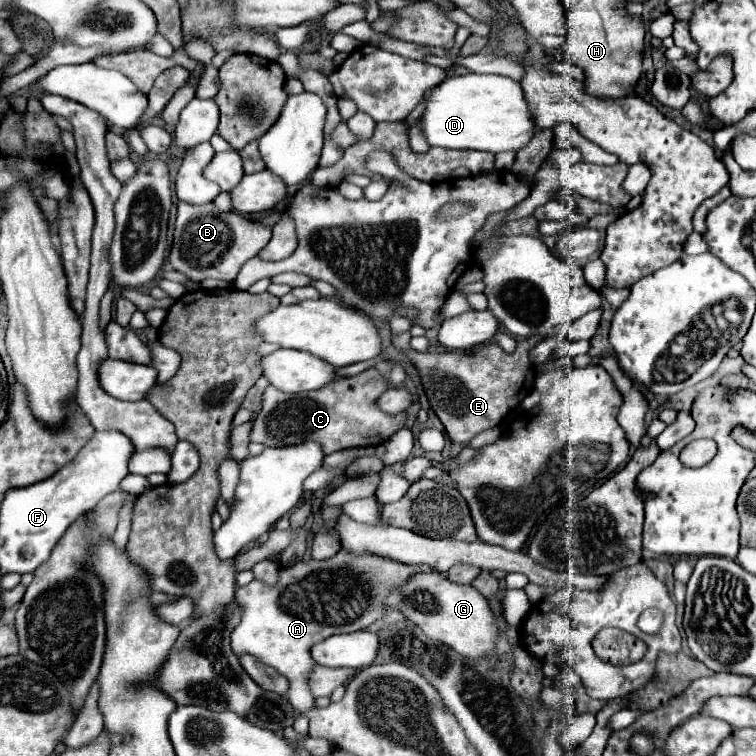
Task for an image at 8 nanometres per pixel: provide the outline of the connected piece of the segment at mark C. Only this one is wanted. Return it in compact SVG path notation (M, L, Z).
M367 369L357 377L335 381L327 389L311 393L283 393L269 385L263 393L263 407L253 421L251 441L267 447L291 445L297 441L319 441L323 451L335 453L355 447L377 447L407 425L407 413L389 415L377 407L377 399L387 391L387 381L377 369Z

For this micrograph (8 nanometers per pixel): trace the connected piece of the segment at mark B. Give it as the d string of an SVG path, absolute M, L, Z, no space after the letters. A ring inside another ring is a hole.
M179 201L177 209L179 211L175 221L175 235L169 253L169 263L175 271L185 273L193 281L203 281L203 279L235 281L241 265L247 259L255 257L271 239L271 227L261 225L259 221L245 219L235 211L219 213L219 209L213 203L191 205Z

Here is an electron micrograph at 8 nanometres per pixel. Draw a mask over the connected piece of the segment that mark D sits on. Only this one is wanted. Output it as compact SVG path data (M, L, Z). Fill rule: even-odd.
M455 75L433 89L429 97L423 131L429 145L445 149L477 149L487 153L519 151L539 131L531 119L529 105L519 81L503 75Z

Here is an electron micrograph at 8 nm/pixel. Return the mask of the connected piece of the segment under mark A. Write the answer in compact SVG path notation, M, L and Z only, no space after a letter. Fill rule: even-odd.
M341 549L333 557L325 561L315 561L315 559L303 559L297 561L295 565L281 567L279 569L279 581L275 585L267 585L263 581L251 581L245 587L237 587L235 591L235 601L241 607L241 623L235 627L231 633L231 649L235 655L251 653L265 665L275 667L279 673L283 673L289 683L291 683L291 705L299 709L301 713L309 711L315 707L315 699L309 691L309 673L315 667L315 661L311 657L311 647L331 635L337 633L353 633L367 629L373 625L377 619L383 617L383 599L391 593L391 589L405 585L415 573L419 573L419 567L405 565L387 557L371 555L371 553L361 553L355 555L347 549ZM327 615L337 615L337 621L327 619Z

